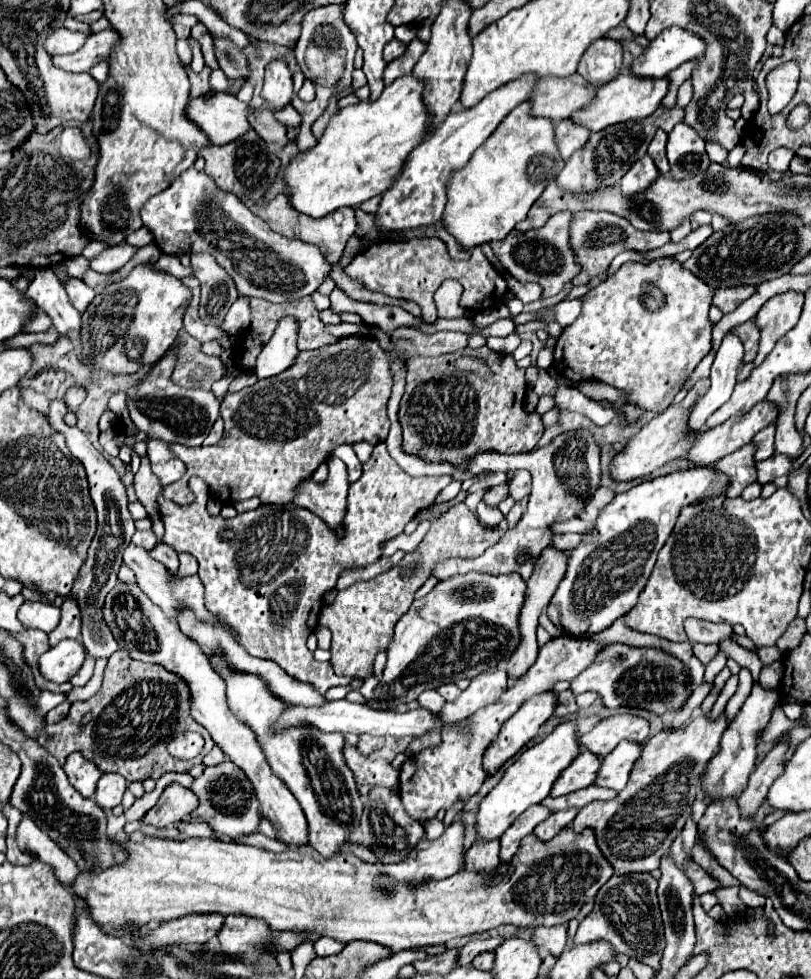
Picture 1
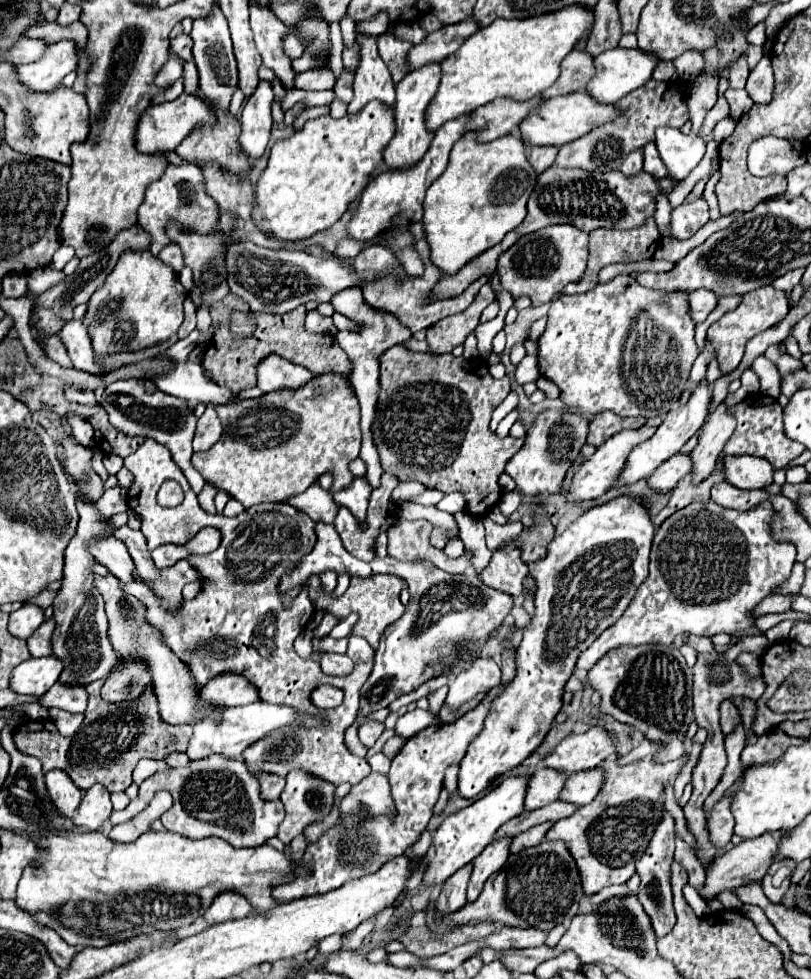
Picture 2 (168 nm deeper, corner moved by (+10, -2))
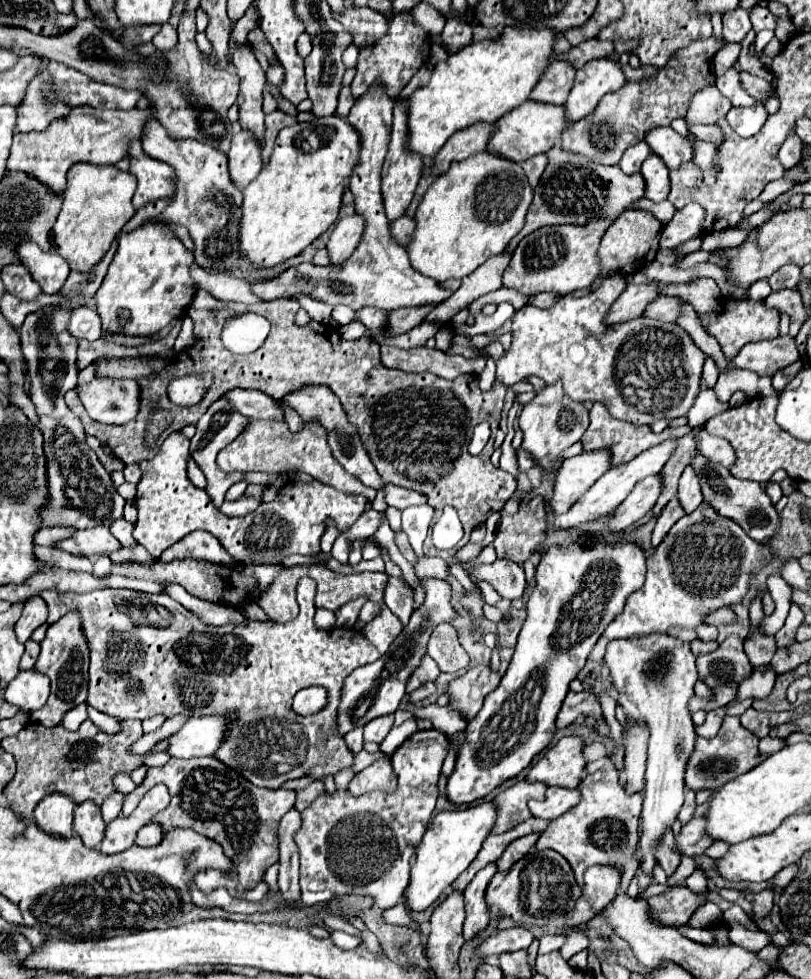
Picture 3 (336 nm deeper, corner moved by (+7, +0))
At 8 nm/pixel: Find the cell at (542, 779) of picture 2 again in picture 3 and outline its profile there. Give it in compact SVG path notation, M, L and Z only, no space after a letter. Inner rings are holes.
M520 780L512 788L500 792L492 804L496 806L496 822L490 830L490 834L502 834L508 832L508 828L518 826L520 822L528 820L528 800L544 796L546 784L528 784L526 780Z

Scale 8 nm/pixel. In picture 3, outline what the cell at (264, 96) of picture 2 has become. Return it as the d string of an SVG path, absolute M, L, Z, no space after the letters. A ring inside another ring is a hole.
M238 132L232 138L230 152L228 152L228 172L230 180L236 188L248 186L262 170L260 158L260 144L250 138L250 132Z

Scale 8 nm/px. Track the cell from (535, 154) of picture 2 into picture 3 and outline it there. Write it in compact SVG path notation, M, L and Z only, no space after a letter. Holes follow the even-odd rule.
M540 154L540 156L532 156L532 160L526 160L526 162L522 164L522 168L524 168L524 172L526 172L528 182L530 182L532 188L536 188L538 180L540 180L540 174L542 174L544 168L546 168L546 162L548 162L546 154Z

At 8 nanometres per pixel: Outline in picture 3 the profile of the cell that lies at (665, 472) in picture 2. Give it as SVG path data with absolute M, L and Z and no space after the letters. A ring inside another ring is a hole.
M648 476L640 480L634 490L626 496L626 500L616 508L614 516L610 518L608 532L618 534L632 526L636 520L646 516L660 496L660 476Z

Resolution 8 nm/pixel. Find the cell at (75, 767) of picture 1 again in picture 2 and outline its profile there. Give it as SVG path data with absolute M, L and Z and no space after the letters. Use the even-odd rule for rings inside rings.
M59 768L47 772L45 782L49 786L49 794L51 794L53 802L57 802L57 810L61 810L61 814L71 818L81 804L81 798L83 798L81 788L77 788L75 782L71 780L71 776Z

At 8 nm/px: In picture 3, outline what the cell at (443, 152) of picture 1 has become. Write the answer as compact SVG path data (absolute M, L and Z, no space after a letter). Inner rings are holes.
M358 214L346 216L336 224L336 228L330 234L330 240L326 244L332 266L340 266L352 256L356 244L360 244L362 232L364 232L364 218Z

